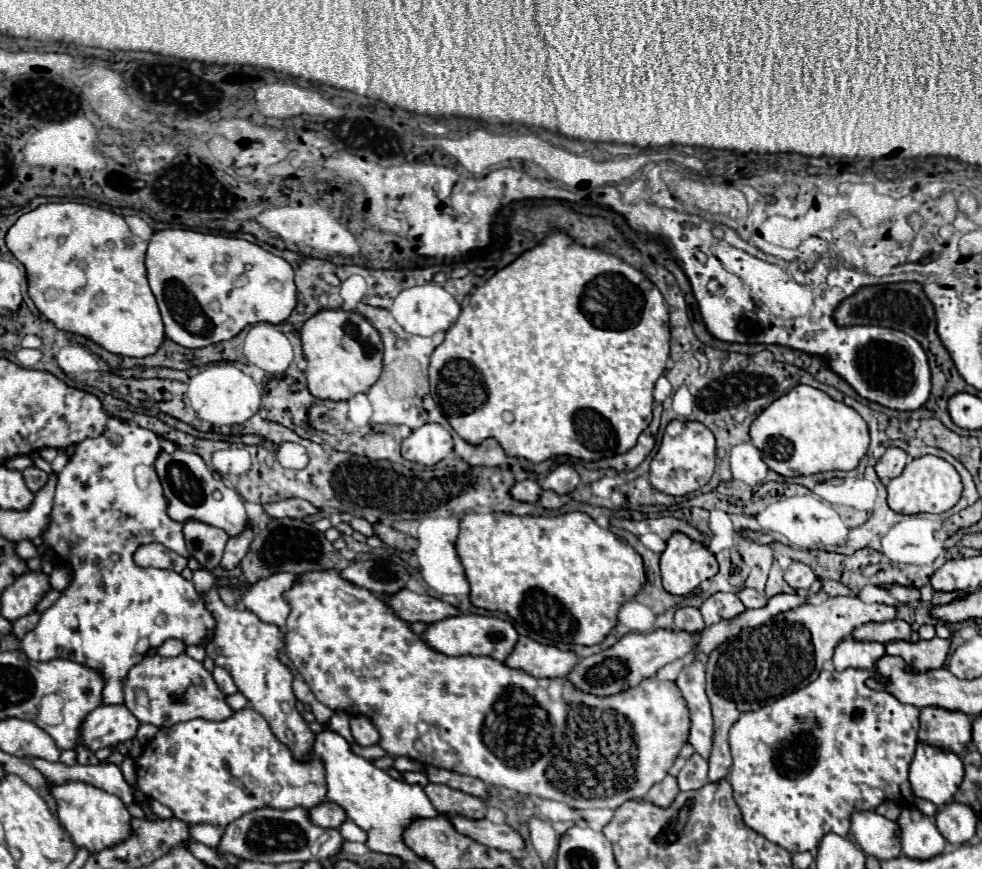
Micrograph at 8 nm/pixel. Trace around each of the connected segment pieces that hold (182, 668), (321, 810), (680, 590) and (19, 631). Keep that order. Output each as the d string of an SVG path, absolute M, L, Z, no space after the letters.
M180 653L178 657L144 655L124 677L122 693L124 705L136 715L136 719L156 727L170 727L188 719L220 721L234 713L224 701L226 695L218 689L204 665L186 653Z
M320 803L312 809L308 809L308 817L312 823L326 827L326 829L338 829L342 821L346 821L344 811L340 811L340 807L336 807L336 803Z
M676 531L660 555L662 585L672 595L692 593L704 579L718 573L716 557L698 541Z
M32 611L32 613L16 619L12 633L14 633L18 639L22 639L22 637L26 635L26 631L32 631L32 627L36 627L38 619L40 619L40 613L38 613L38 611Z

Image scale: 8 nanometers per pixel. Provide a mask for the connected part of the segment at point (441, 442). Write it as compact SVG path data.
M426 423L414 429L402 441L402 457L408 461L416 461L420 465L432 467L452 453L454 441L448 429L440 423Z

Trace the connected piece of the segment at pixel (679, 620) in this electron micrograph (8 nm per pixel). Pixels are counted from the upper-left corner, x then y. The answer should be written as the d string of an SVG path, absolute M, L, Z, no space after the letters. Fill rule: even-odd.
M680 607L674 615L674 629L684 629L690 633L700 633L704 629L704 621L700 619L700 611L696 607Z

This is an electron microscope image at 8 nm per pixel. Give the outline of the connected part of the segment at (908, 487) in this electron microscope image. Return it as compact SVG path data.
M922 455L912 459L902 475L890 479L888 483L888 505L896 513L942 513L954 507L962 495L962 481L958 471L942 457L936 455Z

